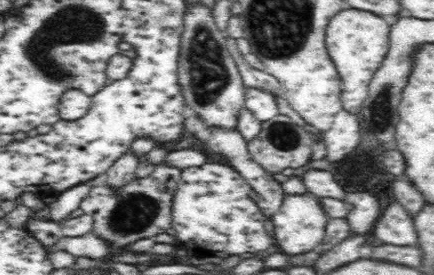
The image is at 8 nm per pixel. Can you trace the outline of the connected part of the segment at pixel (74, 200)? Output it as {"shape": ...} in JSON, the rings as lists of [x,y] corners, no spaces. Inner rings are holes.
{"shape":[[[102,173],[101,176],[90,178],[90,181],[82,182],[68,190],[64,190],[53,204],[47,206],[44,216],[47,219],[54,220],[54,222],[61,223],[62,218],[66,218],[70,212],[80,206],[82,198],[90,192],[91,188],[104,185],[105,180],[105,173]]]}

